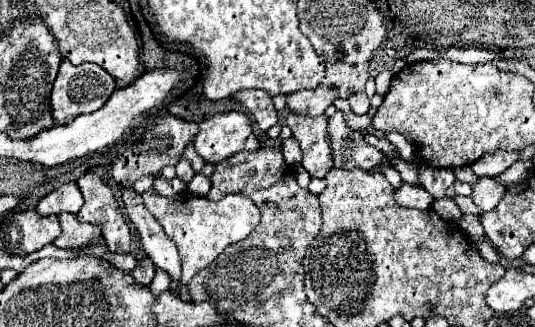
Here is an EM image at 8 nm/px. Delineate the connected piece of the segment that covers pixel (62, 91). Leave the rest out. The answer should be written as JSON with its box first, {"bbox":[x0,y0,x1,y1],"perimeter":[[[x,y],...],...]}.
{"bbox":[52,60,116,124],"perimeter":[[[62,60],[58,78],[56,78],[54,88],[52,88],[52,114],[54,114],[54,122],[56,124],[68,124],[68,122],[72,122],[76,116],[80,116],[84,112],[98,110],[112,96],[114,88],[116,88],[114,78],[104,68],[100,68],[98,64],[74,66],[72,62]]]}

